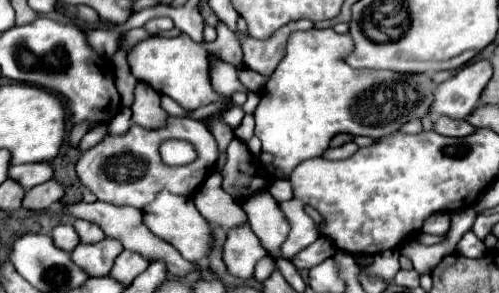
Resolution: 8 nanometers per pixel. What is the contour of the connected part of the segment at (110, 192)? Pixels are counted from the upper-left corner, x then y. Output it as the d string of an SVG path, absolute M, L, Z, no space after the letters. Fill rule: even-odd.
M169 116L167 128L157 128L155 132L147 128L139 128L133 124L125 134L119 136L105 136L97 146L81 152L75 172L79 180L101 200L115 206L133 206L143 210L157 192L169 190L173 194L181 196L193 196L193 192L205 182L211 168L215 168L215 162L219 158L219 148L211 132L203 122ZM169 138L187 140L197 150L197 160L187 166L167 166L159 158L159 144Z

